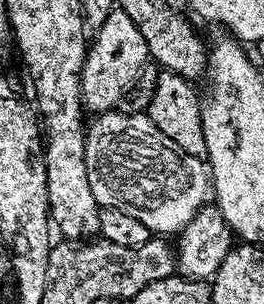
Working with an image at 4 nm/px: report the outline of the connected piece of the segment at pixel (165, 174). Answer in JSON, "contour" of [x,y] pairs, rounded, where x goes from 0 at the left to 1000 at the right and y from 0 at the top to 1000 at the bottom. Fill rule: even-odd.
{"contour":[[[428,359],[398,372],[367,375],[348,395],[345,411],[330,414],[326,464],[322,464],[322,549],[333,553],[333,602],[348,625],[352,651],[364,655],[383,684],[439,681],[443,691],[481,697],[508,720],[523,720],[542,740],[591,773],[652,773],[682,763],[720,724],[742,711],[758,684],[777,671],[795,622],[792,559],[769,520],[716,510],[712,500],[655,470],[652,457],[621,447],[598,421],[572,405],[564,382],[549,375],[485,375],[451,372]]]}

